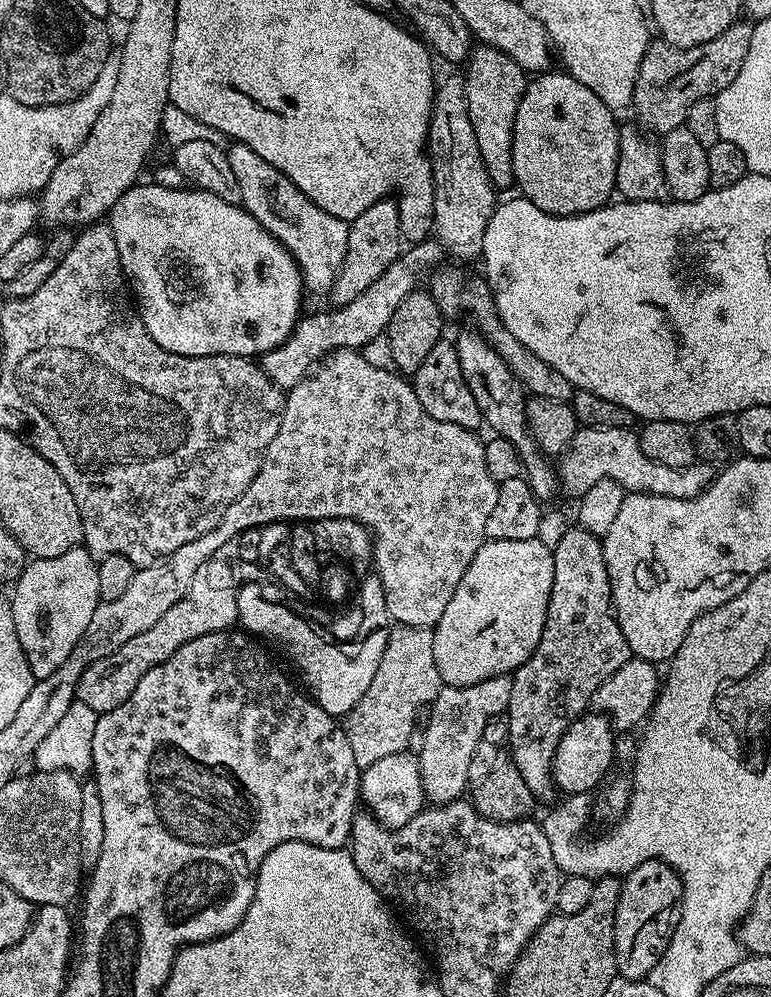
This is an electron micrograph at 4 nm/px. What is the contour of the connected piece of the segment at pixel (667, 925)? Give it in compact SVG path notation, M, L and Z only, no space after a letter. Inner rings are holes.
M661 860L642 862L623 877L614 918L614 954L619 979L648 979L676 932L683 897L678 874Z

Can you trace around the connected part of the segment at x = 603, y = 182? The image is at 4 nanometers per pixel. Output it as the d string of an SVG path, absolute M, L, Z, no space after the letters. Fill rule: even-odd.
M545 70L539 74L533 75L531 79L524 85L524 93L522 94L522 102L518 102L518 114L514 114L514 138L512 139L512 153L514 154L514 170L512 171L512 179L515 187L520 187L519 195L525 200L534 202L534 206L538 206L538 210L542 210L551 216L577 216L583 212L593 212L599 208L603 208L605 204L613 199L616 192L616 171L618 170L618 150L620 149L620 128L614 117L613 109L606 106L606 102L602 102L602 98L598 98L598 94L594 94L594 90L590 90L586 86L582 86L582 82L578 82L574 77L565 74L563 71Z

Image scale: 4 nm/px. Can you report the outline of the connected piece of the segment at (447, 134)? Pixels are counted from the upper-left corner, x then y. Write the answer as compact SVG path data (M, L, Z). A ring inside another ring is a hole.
M463 75L448 76L435 85L426 151L432 161L435 239L447 255L449 252L460 260L472 260L475 256L477 259L484 251L486 226L498 203L498 192L492 187L486 166L482 166L482 154L478 154Z

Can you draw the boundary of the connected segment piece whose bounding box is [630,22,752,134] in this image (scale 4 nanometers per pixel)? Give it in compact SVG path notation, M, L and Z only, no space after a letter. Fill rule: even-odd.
M737 22L722 30L718 38L702 42L702 46L676 48L665 40L653 39L642 58L642 66L638 66L630 105L631 111L636 111L637 118L641 120L639 123L649 133L657 134L681 127L686 110L690 110L694 102L716 97L726 90L726 86L730 86L730 82L734 82L734 78L738 78L738 70L750 50L751 37L752 24Z

